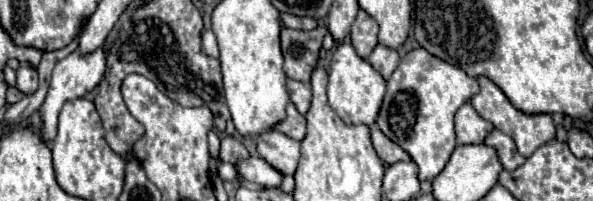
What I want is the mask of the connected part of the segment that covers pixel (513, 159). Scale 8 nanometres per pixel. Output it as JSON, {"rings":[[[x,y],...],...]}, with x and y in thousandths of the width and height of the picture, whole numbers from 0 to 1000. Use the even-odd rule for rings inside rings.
{"rings":[[[830,647],[830,667],[820,687],[816,716],[836,746],[836,766],[840,766],[843,816],[847,816],[850,846],[870,846],[870,836],[877,836],[877,826],[884,816],[884,796],[887,796],[884,776],[874,766],[874,746],[870,746],[870,726],[867,726],[867,697],[863,697],[860,677],[847,667],[843,647]]]}

